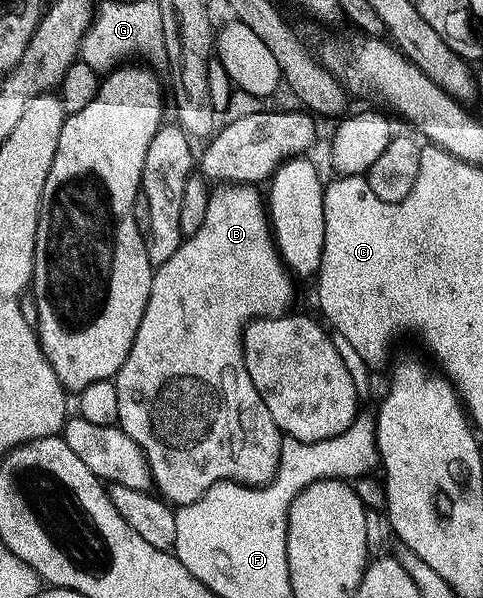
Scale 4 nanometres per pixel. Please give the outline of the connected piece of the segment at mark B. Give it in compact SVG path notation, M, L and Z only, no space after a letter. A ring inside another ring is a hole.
M223 184L211 190L209 208L205 208L205 220L201 223L201 228L186 235L177 252L173 252L173 256L169 256L165 264L154 267L149 300L145 304L145 316L141 316L141 324L137 328L137 336L133 340L133 348L129 348L125 364L121 364L119 373L113 379L117 388L119 409L117 425L138 444L146 456L154 489L176 507L193 504L214 482L242 482L244 486L263 486L273 480L279 467L284 435L273 416L269 416L269 408L265 408L257 388L253 388L253 380L249 380L249 372L243 359L243 330L254 318L276 318L279 314L288 313L292 309L291 301L295 298L296 283L291 271L279 257L279 249L275 247L264 195L255 190L258 189L251 184Z

